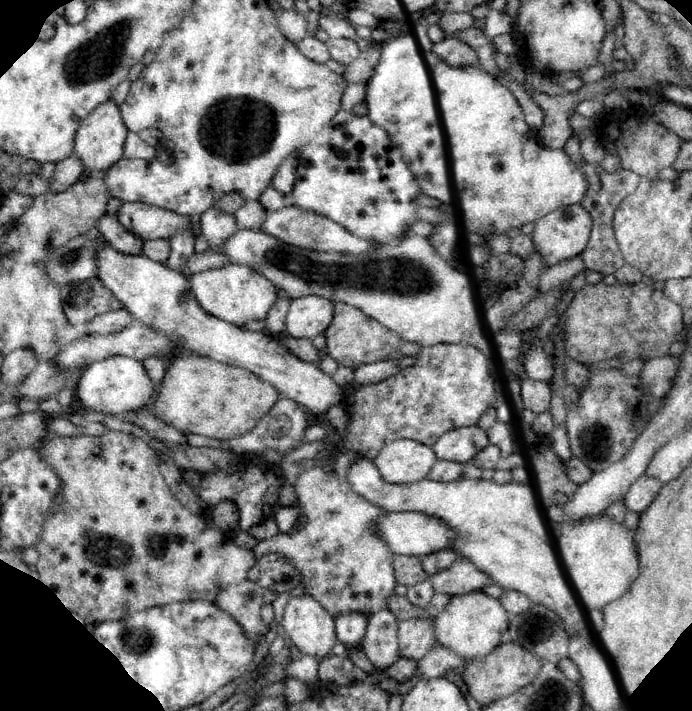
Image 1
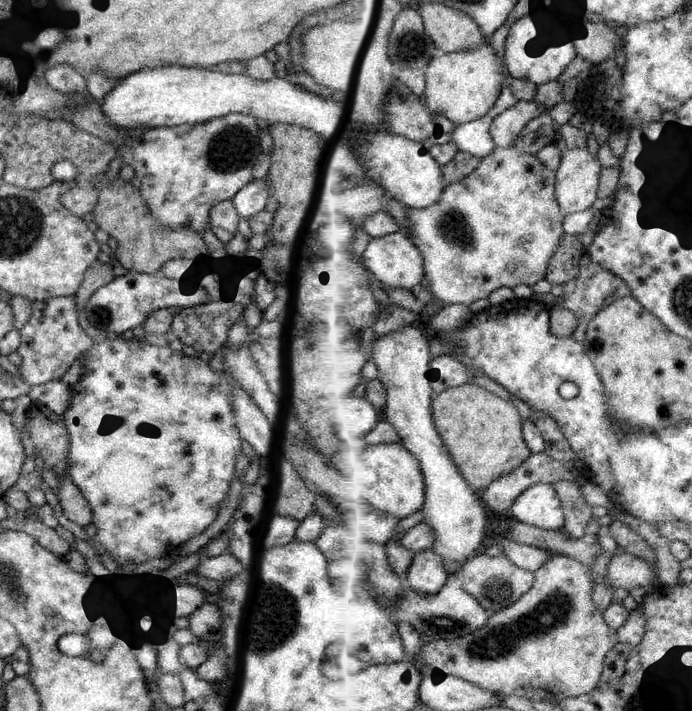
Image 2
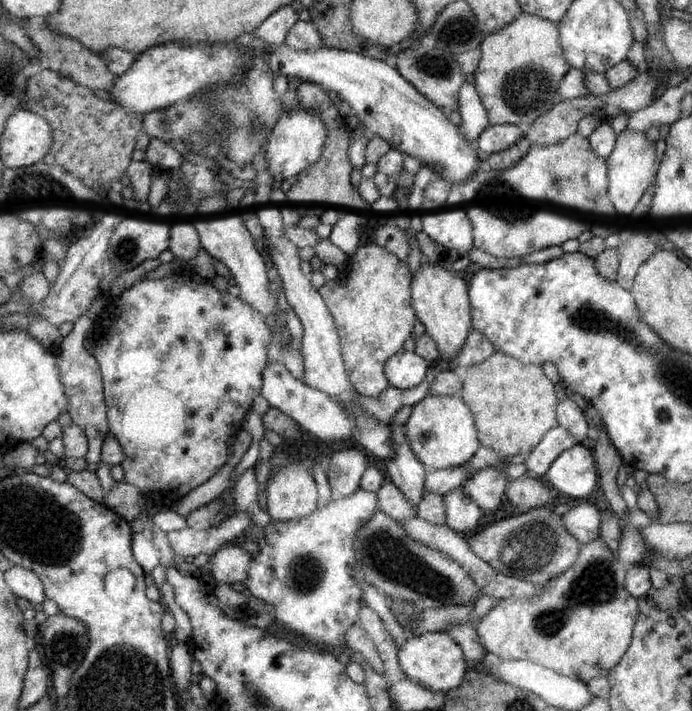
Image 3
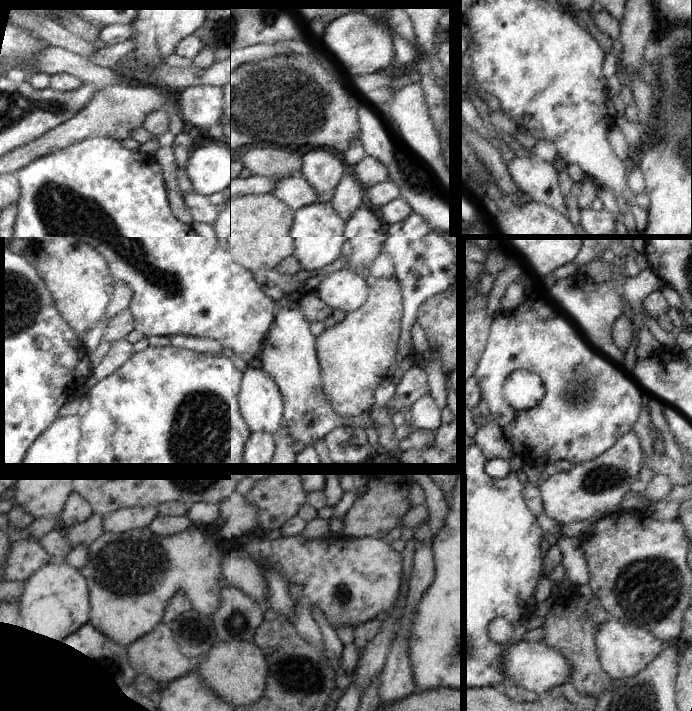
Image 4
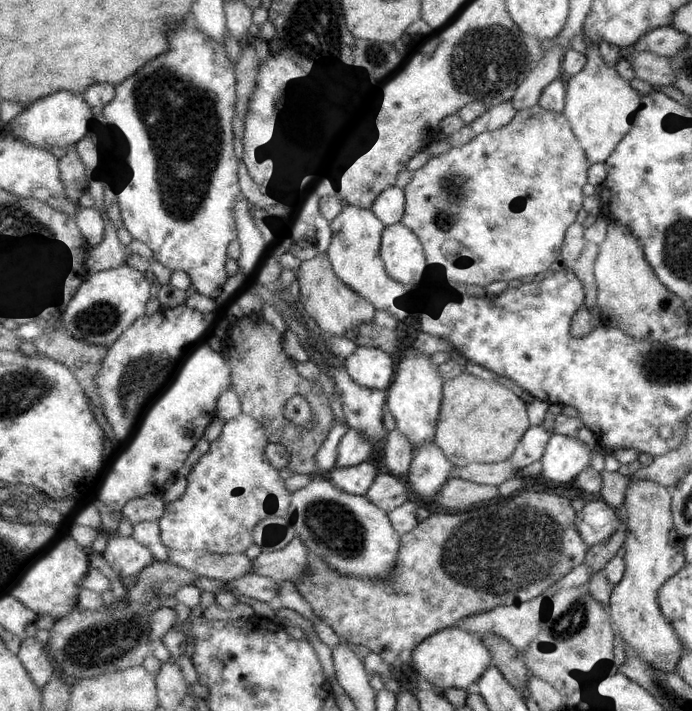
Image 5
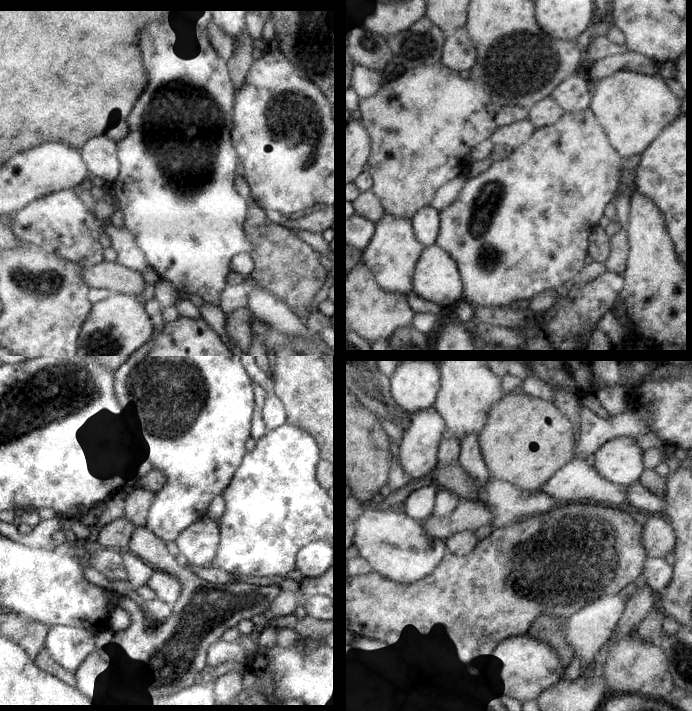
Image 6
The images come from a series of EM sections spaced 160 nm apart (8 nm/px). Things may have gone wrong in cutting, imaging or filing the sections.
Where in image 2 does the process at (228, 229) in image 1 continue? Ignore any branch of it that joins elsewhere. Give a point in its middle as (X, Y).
(377, 528)

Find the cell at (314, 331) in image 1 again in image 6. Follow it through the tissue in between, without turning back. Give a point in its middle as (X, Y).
(416, 384)

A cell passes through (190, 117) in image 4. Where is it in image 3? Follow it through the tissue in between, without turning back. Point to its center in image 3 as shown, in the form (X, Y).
(583, 521)

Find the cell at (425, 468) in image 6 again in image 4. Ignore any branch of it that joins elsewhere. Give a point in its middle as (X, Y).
(408, 231)

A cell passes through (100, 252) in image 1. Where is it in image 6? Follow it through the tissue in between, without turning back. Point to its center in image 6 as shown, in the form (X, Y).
(395, 253)

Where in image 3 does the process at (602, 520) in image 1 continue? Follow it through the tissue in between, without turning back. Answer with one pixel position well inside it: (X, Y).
(381, 12)

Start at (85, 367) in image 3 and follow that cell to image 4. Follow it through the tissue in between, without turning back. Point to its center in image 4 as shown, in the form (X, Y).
(595, 486)

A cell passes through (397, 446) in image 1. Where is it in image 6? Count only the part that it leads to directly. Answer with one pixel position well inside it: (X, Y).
(438, 279)

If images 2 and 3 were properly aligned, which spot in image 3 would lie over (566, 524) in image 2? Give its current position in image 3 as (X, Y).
(600, 492)

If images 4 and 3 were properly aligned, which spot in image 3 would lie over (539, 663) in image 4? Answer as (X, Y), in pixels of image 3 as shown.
(118, 101)

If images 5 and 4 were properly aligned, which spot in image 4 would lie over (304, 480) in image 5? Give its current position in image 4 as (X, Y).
(443, 231)

